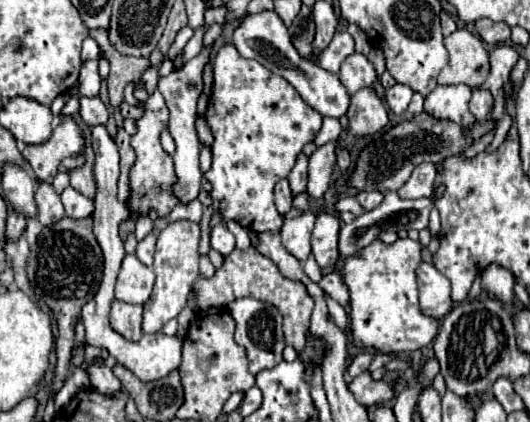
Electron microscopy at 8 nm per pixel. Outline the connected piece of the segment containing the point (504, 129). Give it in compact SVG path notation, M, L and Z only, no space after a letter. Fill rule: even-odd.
M506 115L506 117L502 119L502 123L500 123L500 127L498 127L498 131L496 131L494 139L492 139L492 143L486 147L486 151L488 151L488 153L496 151L496 149L502 145L502 141L506 139L506 133L508 133L508 129L510 129L510 123L512 123L512 119L510 119L510 115Z

